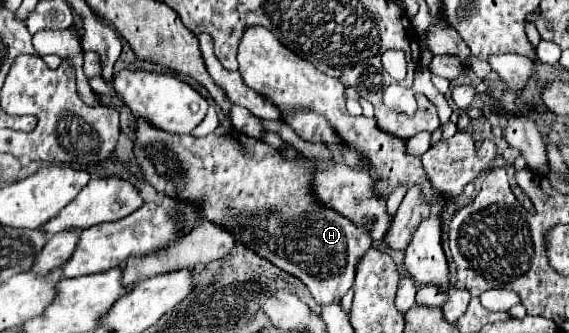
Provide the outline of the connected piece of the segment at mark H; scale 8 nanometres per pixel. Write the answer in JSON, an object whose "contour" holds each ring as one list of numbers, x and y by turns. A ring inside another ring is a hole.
{"contour":[[137,123,135,157,145,179,159,193,191,203,201,219,227,229,237,243,243,243,255,255,301,279,319,305,331,301,331,297,343,297,349,287,353,287,357,265,373,245,371,221,365,227,359,227,321,205,311,191,315,171,309,165,293,165,281,151,251,139,233,127,217,127,207,137,191,137,163,133,161,129,151,129,151,125]]}

